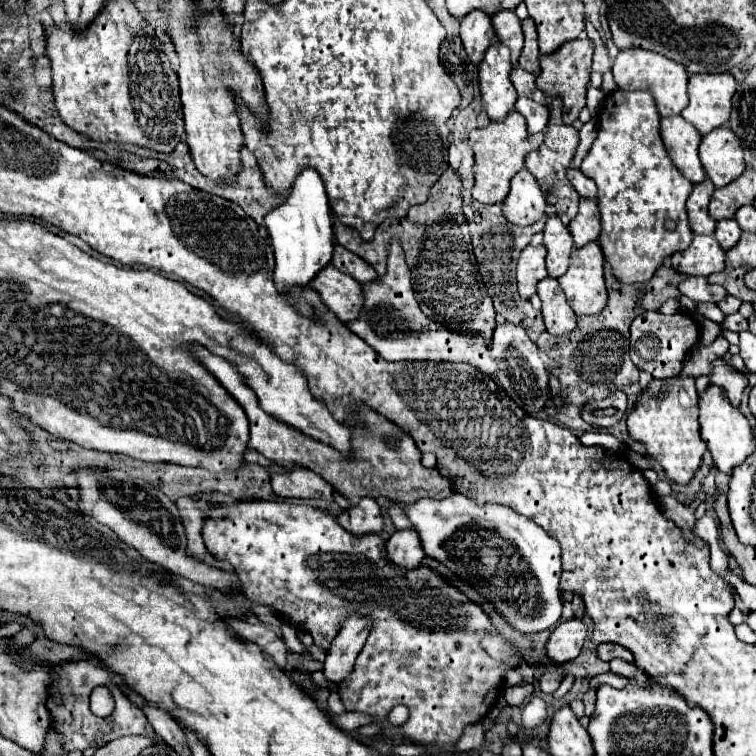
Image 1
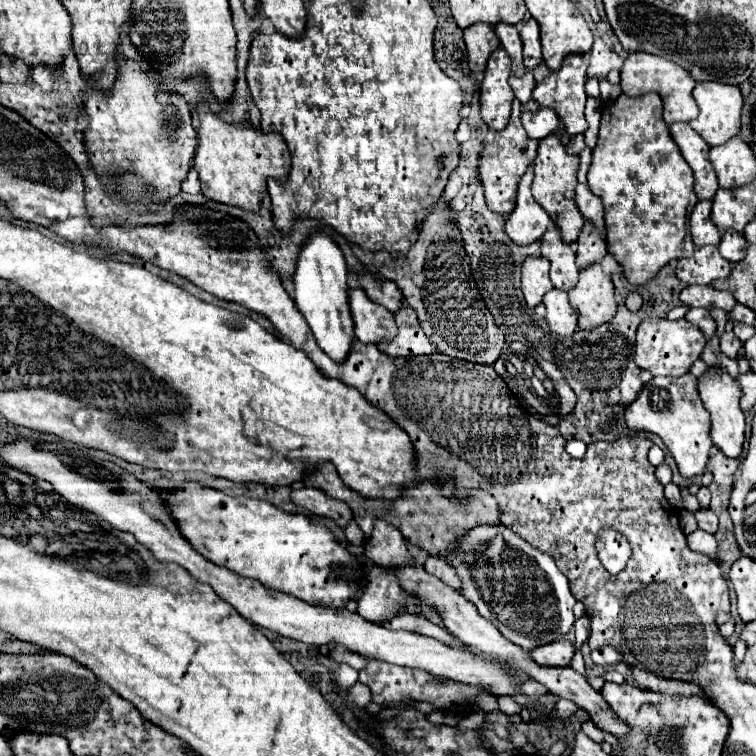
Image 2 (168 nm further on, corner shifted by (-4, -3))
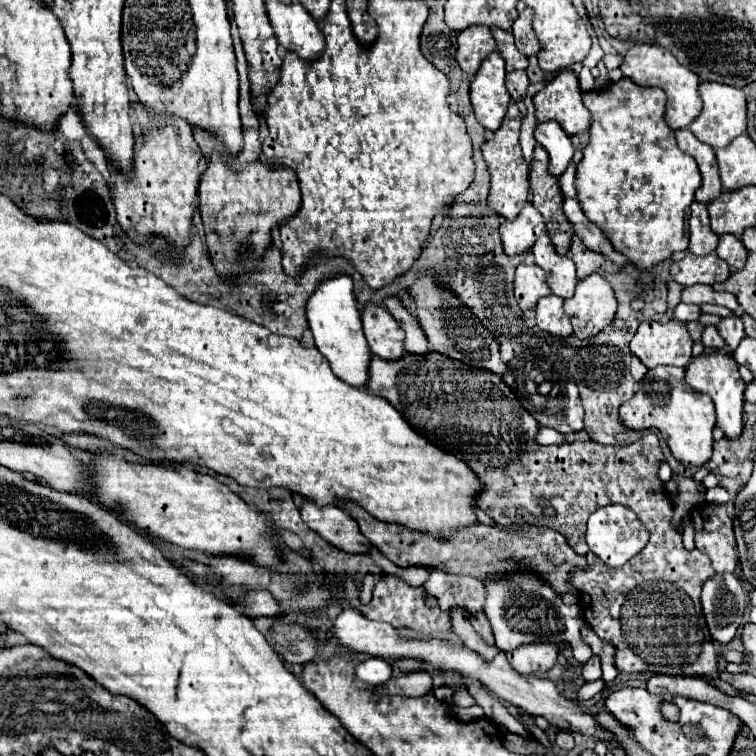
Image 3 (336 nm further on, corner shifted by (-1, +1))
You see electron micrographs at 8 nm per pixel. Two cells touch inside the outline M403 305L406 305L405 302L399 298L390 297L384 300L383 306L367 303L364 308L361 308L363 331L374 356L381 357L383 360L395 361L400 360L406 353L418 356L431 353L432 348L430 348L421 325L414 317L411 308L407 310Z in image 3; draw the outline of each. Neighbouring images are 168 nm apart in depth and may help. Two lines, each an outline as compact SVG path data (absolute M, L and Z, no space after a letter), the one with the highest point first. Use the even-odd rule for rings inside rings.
M390 297L384 300L383 307L388 309L391 316L395 318L400 328L404 330L406 338L404 341L405 353L423 356L425 353L431 353L432 348L428 342L425 332L414 317L411 308L405 308L405 302L396 297Z
M373 303L361 308L362 327L371 353L383 360L400 360L406 354L404 330L388 309Z

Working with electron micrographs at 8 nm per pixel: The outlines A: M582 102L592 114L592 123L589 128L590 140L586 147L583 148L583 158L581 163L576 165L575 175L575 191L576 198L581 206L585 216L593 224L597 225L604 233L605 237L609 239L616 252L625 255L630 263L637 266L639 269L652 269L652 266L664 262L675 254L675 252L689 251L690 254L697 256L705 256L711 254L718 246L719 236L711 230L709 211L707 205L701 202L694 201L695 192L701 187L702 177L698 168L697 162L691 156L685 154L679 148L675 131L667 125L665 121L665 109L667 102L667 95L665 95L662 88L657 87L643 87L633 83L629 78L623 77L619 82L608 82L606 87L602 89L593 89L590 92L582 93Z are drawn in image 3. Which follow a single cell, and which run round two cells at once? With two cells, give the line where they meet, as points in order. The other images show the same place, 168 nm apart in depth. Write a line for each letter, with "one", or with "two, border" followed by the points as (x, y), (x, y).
A: two, border (694, 201), (686, 214), (688, 250)

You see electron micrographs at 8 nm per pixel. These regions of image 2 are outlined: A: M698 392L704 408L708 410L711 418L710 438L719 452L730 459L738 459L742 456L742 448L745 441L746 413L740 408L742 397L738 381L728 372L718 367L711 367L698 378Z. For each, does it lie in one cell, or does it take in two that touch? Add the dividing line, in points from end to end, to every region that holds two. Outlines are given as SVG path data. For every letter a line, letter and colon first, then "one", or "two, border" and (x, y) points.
A: one

